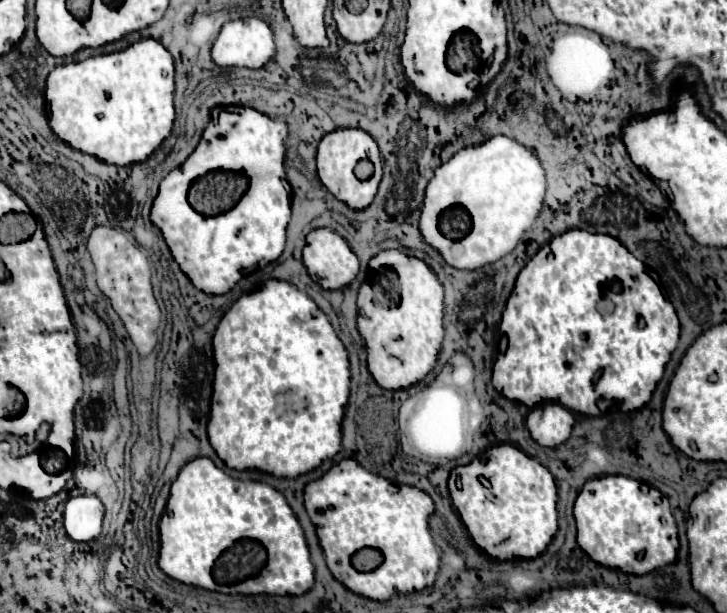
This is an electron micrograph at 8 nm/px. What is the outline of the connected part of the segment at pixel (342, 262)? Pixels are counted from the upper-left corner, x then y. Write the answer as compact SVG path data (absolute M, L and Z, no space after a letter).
M315 229L307 235L303 263L323 289L343 289L359 273L359 259L347 241L331 229Z

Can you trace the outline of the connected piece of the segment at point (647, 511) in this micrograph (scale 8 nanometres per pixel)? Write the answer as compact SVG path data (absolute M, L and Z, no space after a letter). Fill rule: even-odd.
M595 477L583 485L575 501L577 545L599 565L629 575L645 575L677 561L677 525L667 497L653 485L621 477Z

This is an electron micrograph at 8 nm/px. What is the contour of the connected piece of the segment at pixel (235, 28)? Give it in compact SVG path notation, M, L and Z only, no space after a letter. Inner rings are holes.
M237 19L227 21L215 39L211 48L212 60L219 67L247 67L247 69L261 69L267 65L275 55L273 45L273 31L263 19Z

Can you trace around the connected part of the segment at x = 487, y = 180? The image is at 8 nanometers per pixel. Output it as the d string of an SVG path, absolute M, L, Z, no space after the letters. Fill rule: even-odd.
M497 135L487 139L477 147L461 149L451 161L437 167L435 177L429 181L423 209L421 209L421 237L427 245L431 245L439 255L455 269L479 269L487 263L495 263L503 255L511 253L523 233L533 225L539 215L541 203L545 195L545 173L537 157L527 151L517 141ZM443 231L453 231L453 239L447 237Z

